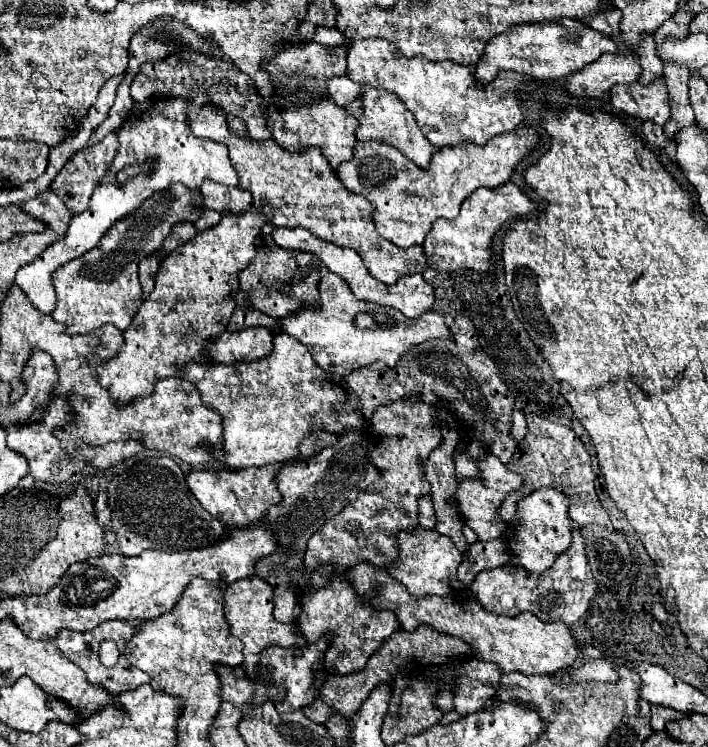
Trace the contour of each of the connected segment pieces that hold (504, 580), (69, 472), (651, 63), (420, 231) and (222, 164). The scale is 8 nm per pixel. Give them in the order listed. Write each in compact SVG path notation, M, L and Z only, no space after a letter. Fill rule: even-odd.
M574 529L572 545L556 559L556 563L548 571L530 573L520 565L516 557L510 557L508 563L504 563L502 567L480 571L470 591L486 611L494 611L510 617L530 611L542 621L564 621L566 625L574 625L586 613L590 599L596 593L596 581L588 567L582 535L578 529Z
M56 399L50 405L44 421L34 423L34 425L20 425L12 433L8 433L8 447L22 453L28 459L32 477L36 477L40 481L50 481L50 483L64 483L70 477L74 477L84 465L92 465L100 471L106 471L106 469L114 467L116 463L120 463L122 459L136 455L144 449L144 445L140 445L138 441L132 441L132 439L124 441L124 443L110 443L108 447L98 447L98 449L86 447L86 443L80 443L80 441L58 443L58 439L54 437L54 431L70 419L72 419L72 413L70 413L66 399Z
M644 35L638 53L640 53L640 64L644 67L642 79L639 79L638 83L648 85L652 81L658 81L664 73L662 73L662 63L656 55L656 43L652 35Z
M518 127L516 131L510 131L496 139L490 139L484 147L472 145L472 143L464 143L460 147L442 147L440 155L436 155L436 159L432 159L432 171L420 171L414 163L408 163L408 159L404 159L404 155L400 155L400 151L396 151L394 147L384 147L380 143L356 143L354 157L348 163L342 163L336 171L336 175L348 191L358 193L368 199L368 203L374 207L372 221L376 225L376 231L384 239L392 241L398 247L412 247L412 245L424 243L424 237L436 219L440 219L440 217L456 219L460 213L462 201L472 191L476 191L480 187L496 189L500 185L508 183L516 165L524 157L528 157L538 145L540 145L540 135L536 129Z
M194 93L188 97L166 97L156 95L148 99L148 103L136 103L128 121L116 131L118 135L118 153L114 161L110 163L104 179L98 183L98 187L92 193L92 199L88 203L88 209L74 215L70 221L70 227L66 231L66 237L60 243L52 243L40 257L36 257L32 263L24 265L16 273L16 287L24 291L28 301L44 315L52 315L56 309L56 289L52 283L52 273L76 259L82 257L86 251L94 249L98 241L104 237L104 233L120 219L134 215L134 211L152 197L158 191L168 191L174 183L182 183L184 187L196 191L200 189L204 179L222 183L222 185L238 185L236 169L232 167L232 161L228 157L228 149L220 143L214 143L210 139L194 137L194 133L188 127L188 113L196 107L210 105L212 99L202 93ZM150 163L152 173L140 173L136 177L130 177L126 183L118 183L116 175L130 165L142 165Z

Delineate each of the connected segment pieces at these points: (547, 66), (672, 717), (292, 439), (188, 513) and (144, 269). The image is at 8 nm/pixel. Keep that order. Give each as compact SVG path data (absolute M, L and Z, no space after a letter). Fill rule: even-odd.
M560 19L556 23L520 23L500 35L496 35L484 55L480 57L478 65L476 65L476 73L474 77L480 79L480 85L488 85L496 79L498 71L518 71L524 75L530 75L534 79L562 79L574 71L580 71L584 65L596 61L604 51L616 51L612 39L608 35L600 35L598 31L592 31L590 27L584 27L584 23L576 21L576 19Z
M652 705L650 713L652 713L652 729L654 731L662 731L668 721L676 721L676 719L686 715L686 713L676 713L674 709L662 707L662 705Z
M278 333L272 343L274 343L274 351L270 351L264 359L256 359L250 363L236 363L236 365L188 363L184 365L184 377L198 387L202 399L206 399L206 403L210 403L216 411L220 411L224 419L224 449L214 451L214 457L216 461L232 469L264 467L270 463L294 461L300 457L298 447L302 443L302 437L310 435L314 429L324 429L324 431L342 435L342 431L346 429L358 429L360 433L364 433L368 427L366 419L360 413L360 399L344 383L344 377L322 371L312 359L310 351L300 341L284 333Z
M168 455L146 457L144 461L134 463L130 469L116 475L106 489L112 507L110 531L116 533L120 551L128 557L140 555L146 549L186 551L208 547L232 529L200 507L186 485L182 469Z
M152 255L148 259L144 259L139 263L139 280L142 286L144 299L153 291L155 286L155 275L158 272L158 263L160 263L160 255Z

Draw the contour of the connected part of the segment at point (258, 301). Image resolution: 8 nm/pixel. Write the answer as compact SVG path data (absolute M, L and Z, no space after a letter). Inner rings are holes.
M260 235L256 239L256 257L240 273L240 287L244 291L248 291L248 297L258 311L262 311L270 317L284 319L304 305L316 305L318 303L318 275L310 273L308 277L302 279L300 273L296 271L296 263L294 263L296 255L298 255L296 251L284 251L282 247L276 247L272 243L270 235ZM284 283L290 283L290 289L288 289L288 293L282 295L278 289Z

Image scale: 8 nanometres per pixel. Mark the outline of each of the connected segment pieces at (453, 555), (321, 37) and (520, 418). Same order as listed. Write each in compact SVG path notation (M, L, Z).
M416 527L416 531L402 531L400 539L400 555L398 561L388 565L388 573L398 579L402 585L406 585L408 593L416 599L426 595L454 595L466 587L460 587L456 583L456 569L462 561L460 551L452 543L452 539L438 535L436 531L424 531L422 527Z
M320 27L320 31L316 31L314 41L324 43L326 47L336 47L336 45L346 45L346 37L340 35L338 29L324 29Z
M518 409L512 415L512 427L510 427L510 431L512 431L512 439L516 443L520 443L524 439L524 435L526 435L526 419L524 419L524 413L518 411Z

